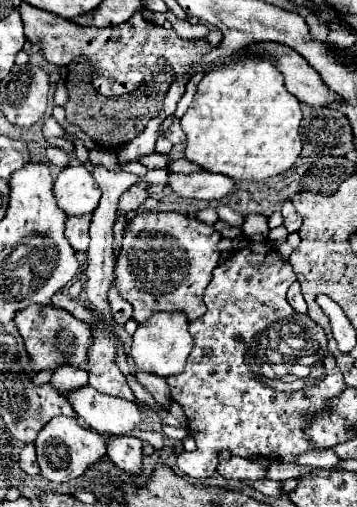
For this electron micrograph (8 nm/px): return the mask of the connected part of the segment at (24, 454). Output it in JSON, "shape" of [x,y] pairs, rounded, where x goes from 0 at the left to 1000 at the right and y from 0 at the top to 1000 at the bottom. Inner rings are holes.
{"shape":[[[73,878],[62,890],[56,890],[56,925],[78,937],[106,937],[112,933],[112,921],[101,913],[101,882],[95,878]]]}

